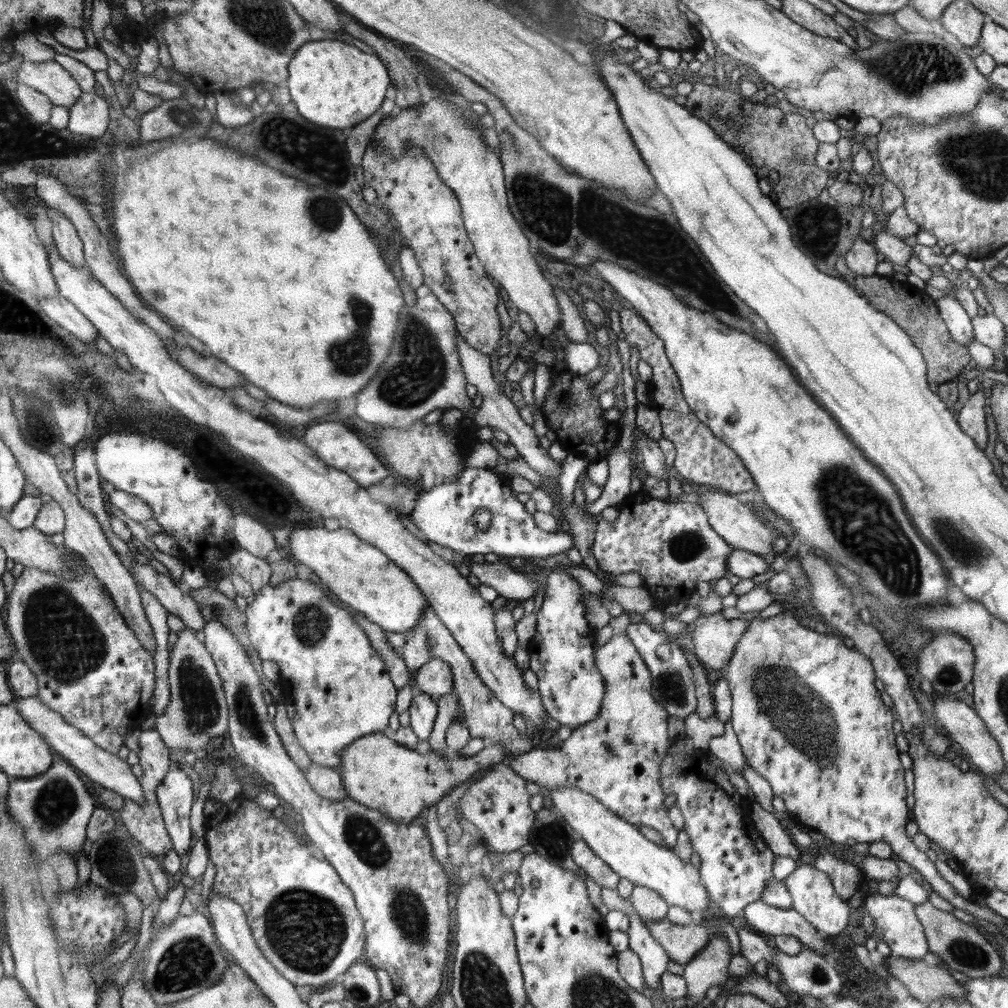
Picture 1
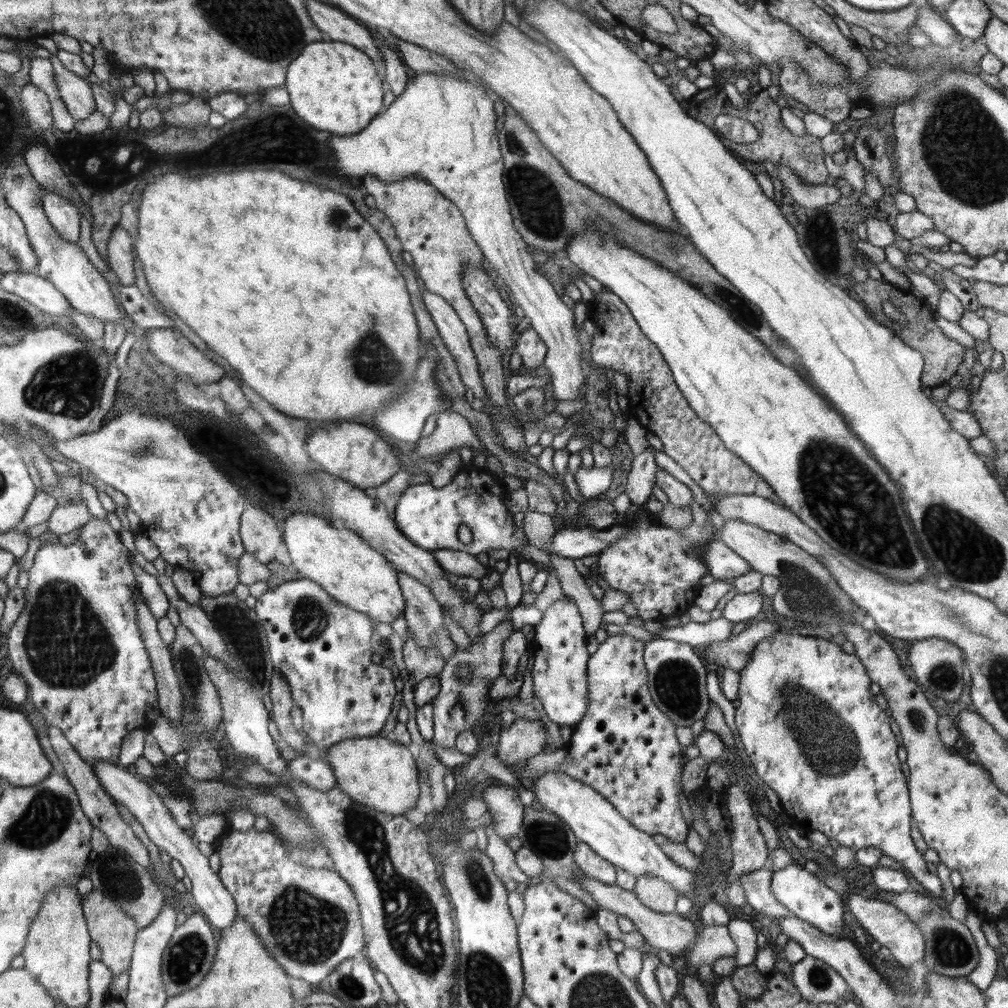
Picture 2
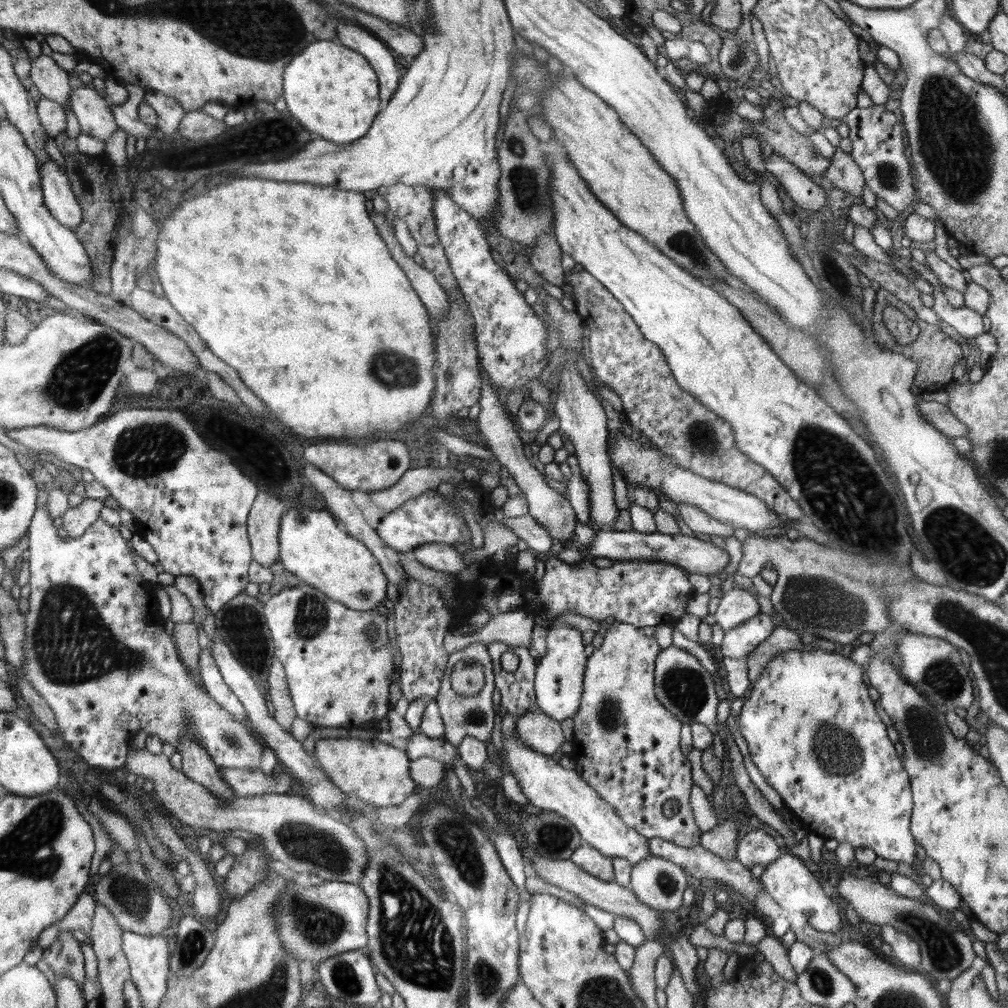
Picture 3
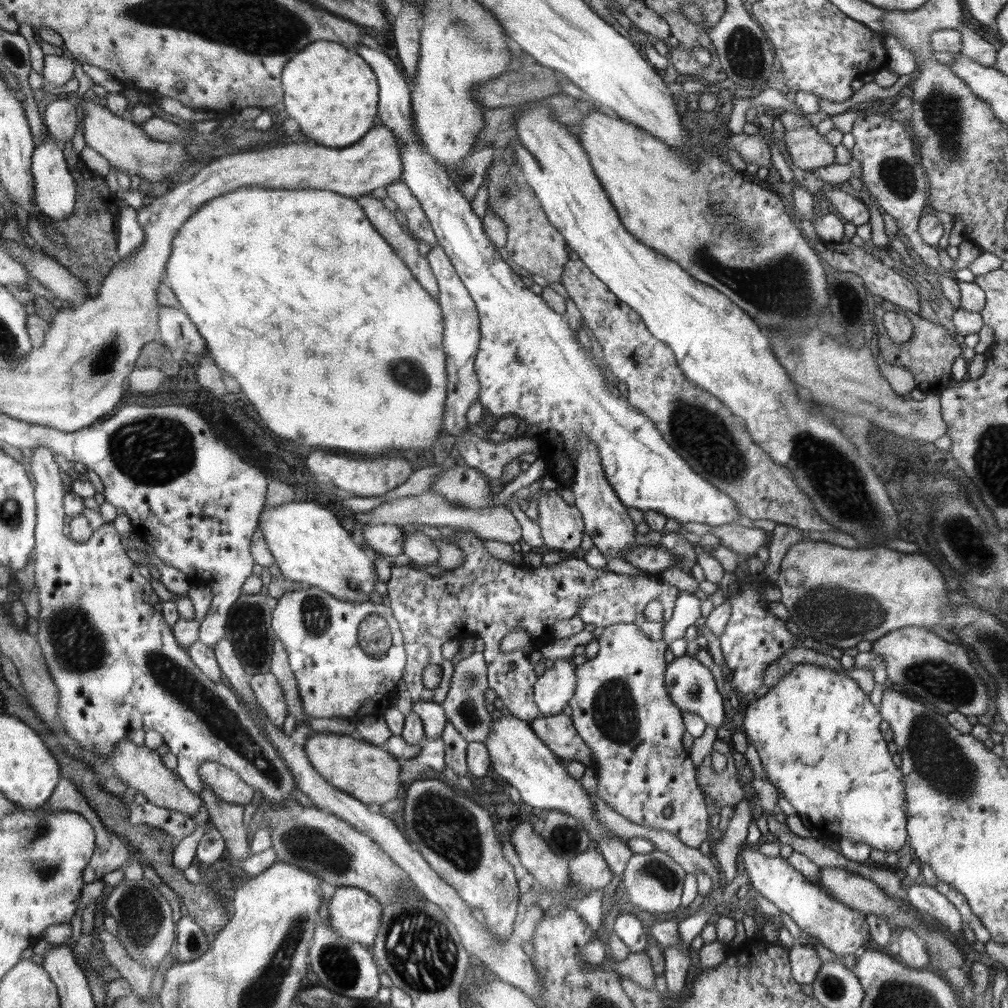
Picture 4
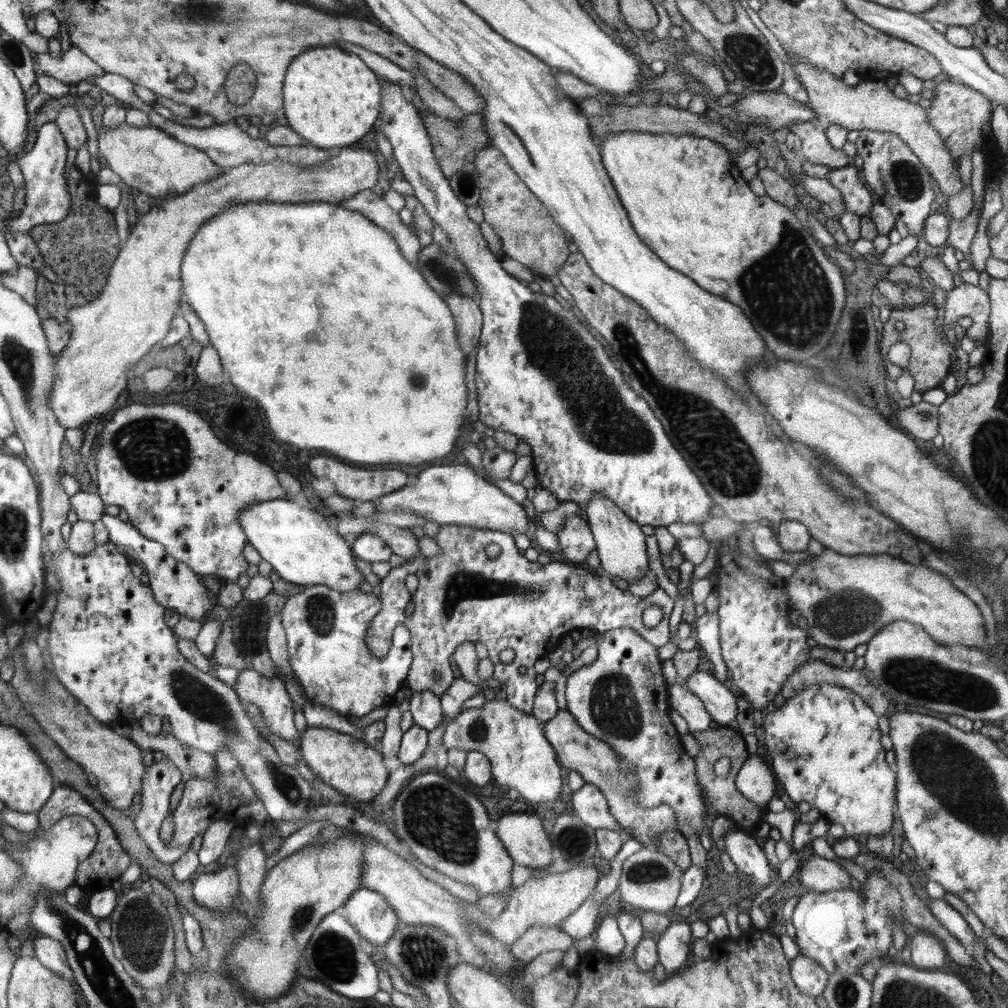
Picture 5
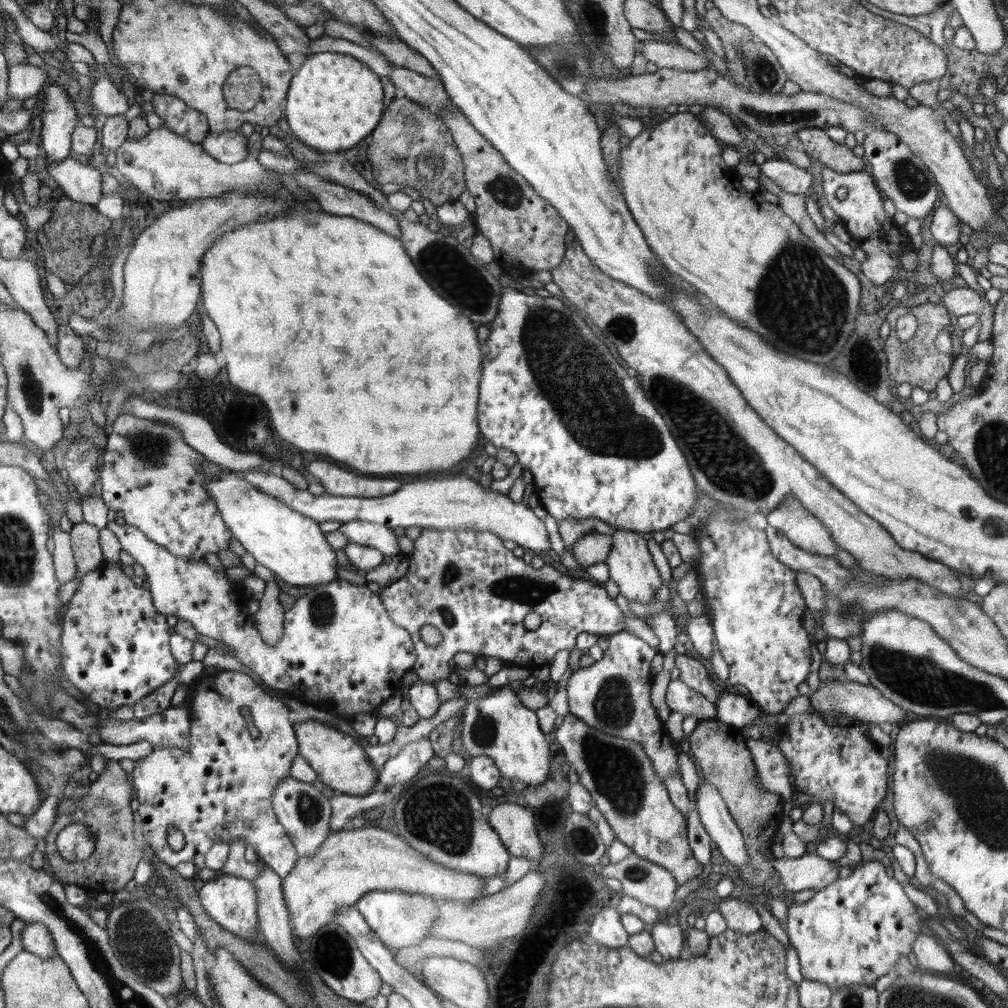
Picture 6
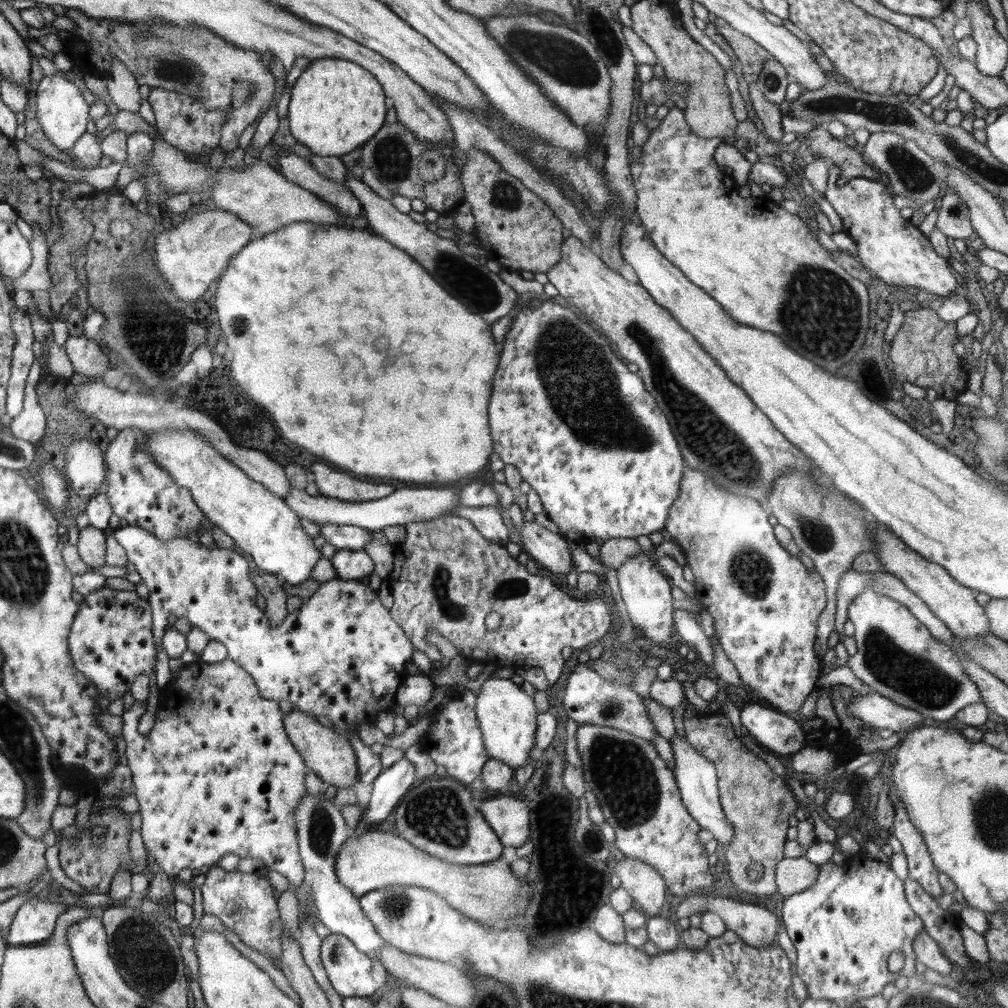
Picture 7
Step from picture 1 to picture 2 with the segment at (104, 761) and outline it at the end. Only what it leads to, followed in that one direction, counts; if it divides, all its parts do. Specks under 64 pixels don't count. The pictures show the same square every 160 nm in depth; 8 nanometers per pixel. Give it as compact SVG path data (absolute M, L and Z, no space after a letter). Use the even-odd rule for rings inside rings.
M95 762L95 764L92 764L92 768L94 772L96 771L95 775L99 778L104 790L114 801L130 810L132 816L142 824L148 838L155 846L164 850L166 854L169 854L183 866L185 870L183 876L189 878L189 885L192 887L192 899L200 909L200 914L205 916L212 928L217 931L230 928L234 924L234 920L239 917L234 898L232 898L230 892L226 891L226 887L222 884L217 873L210 868L209 858L200 853L200 850L194 846L186 831L176 824L157 792L148 783L137 778L119 763Z

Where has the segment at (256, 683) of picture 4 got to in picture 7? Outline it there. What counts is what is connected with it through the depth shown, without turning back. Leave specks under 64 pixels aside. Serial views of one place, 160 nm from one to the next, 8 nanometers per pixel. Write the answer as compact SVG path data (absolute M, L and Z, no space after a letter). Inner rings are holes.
M226 657L222 662L207 663L200 658L193 663L182 663L179 676L169 681L161 690L159 706L155 715L154 726L149 736L138 733L138 720L142 714L146 714L147 703L134 702L128 711L121 715L123 720L122 734L126 741L126 762L130 767L133 780L133 793L139 802L139 813L142 819L141 835L148 855L153 855L162 870L169 876L177 875L182 869L201 868L202 866L216 865L225 854L236 854L240 858L260 858L264 867L277 870L283 874L290 884L286 892L294 894L296 888L302 886L305 877L304 865L299 853L297 828L295 827L295 808L307 794L305 776L307 766L300 753L294 748L283 725L283 712L279 704L262 698L258 687L251 677L237 662Z

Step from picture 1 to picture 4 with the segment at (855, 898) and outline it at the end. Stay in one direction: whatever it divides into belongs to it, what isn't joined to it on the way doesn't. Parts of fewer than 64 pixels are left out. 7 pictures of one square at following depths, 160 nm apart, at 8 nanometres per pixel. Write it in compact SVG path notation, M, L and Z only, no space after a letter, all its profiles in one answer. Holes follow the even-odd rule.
M746 843L741 844L740 855L743 858L743 869L749 876L749 882L752 887L760 893L760 895L774 903L782 913L790 916L790 919L810 937L818 939L819 943L834 952L834 955L847 956L856 955L871 940L866 916L860 914L858 910L848 908L846 904L838 902L835 898L820 886L816 886L804 877L800 871L792 867L786 859L782 857L768 857L760 851L755 845Z

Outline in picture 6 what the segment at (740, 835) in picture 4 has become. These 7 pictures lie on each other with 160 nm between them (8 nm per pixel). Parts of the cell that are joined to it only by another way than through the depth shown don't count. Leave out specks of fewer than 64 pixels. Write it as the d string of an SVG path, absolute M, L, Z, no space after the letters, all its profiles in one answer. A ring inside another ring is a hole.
M748 737L745 741L756 765L759 787L779 794L784 801L790 800L792 789L788 778L791 776L791 766L782 751L762 739Z

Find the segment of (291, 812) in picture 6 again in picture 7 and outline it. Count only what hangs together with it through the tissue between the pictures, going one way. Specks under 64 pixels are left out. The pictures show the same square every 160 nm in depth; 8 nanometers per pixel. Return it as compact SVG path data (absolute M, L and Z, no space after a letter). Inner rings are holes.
M307 792L295 808L295 821L299 853L305 870L303 881L310 888L314 898L315 918L326 925L331 933L342 934L352 941L362 954L372 956L374 951L382 948L386 942L376 933L374 926L364 915L356 896L350 894L336 876L335 860L342 845L351 837L351 830L335 806L334 799L320 800L316 795Z

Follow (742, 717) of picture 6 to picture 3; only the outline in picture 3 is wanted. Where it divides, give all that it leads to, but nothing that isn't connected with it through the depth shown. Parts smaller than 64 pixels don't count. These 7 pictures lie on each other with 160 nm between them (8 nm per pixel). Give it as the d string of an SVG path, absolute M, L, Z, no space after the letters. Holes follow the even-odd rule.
M673 644L662 649L655 660L654 676L654 694L660 704L674 714L682 724L687 722L691 725L692 722L699 722L708 726L714 736L718 736L716 708L718 708L719 699L714 689L714 681L694 655Z

